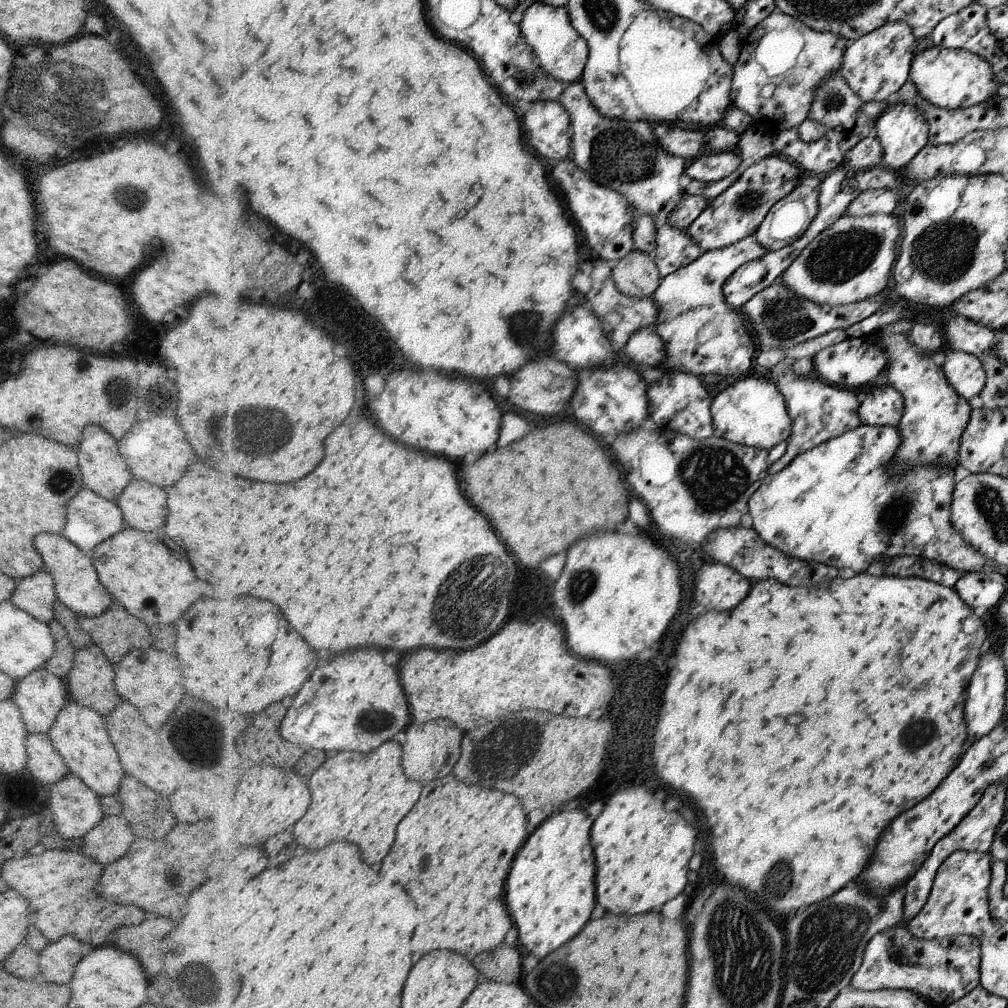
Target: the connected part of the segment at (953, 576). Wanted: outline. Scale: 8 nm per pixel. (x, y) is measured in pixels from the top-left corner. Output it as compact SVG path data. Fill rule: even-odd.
M919 556L888 559L885 572L897 577L918 577L948 587L953 587L955 582L964 574L949 566Z

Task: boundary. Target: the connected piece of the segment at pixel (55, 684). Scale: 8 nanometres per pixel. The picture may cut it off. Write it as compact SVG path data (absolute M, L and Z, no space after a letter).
M42 667L17 681L11 699L20 709L24 728L30 735L49 736L68 696L66 683Z

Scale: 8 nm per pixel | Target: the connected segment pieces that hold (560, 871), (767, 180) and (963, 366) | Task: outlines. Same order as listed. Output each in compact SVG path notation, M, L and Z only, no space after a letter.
M559 810L556 812L556 816L551 815L546 820L542 821L540 825L529 835L528 840L524 843L524 846L520 848L520 856L516 856L516 864L512 864L512 872L509 871L506 884L507 906L508 910L512 913L518 930L518 941L525 948L528 948L530 952L534 952L536 956L546 956L550 954L552 950L558 950L560 946L564 946L568 940L572 940L582 928L584 924L588 922L590 918L590 910L594 910L596 906L596 888L594 888L594 872L596 872L596 866L594 866L594 854L592 848L590 848L590 826L592 826L592 820L584 814L586 810Z
M779 155L764 157L760 162L746 168L738 180L726 188L722 194L710 201L710 206L685 231L692 242L696 242L704 252L721 249L752 236L763 220L767 218L771 208L784 196L792 194L792 190L802 182L806 173L794 162Z
M947 347L944 352L942 367L947 380L961 397L970 402L982 392L986 384L986 372L981 360L976 355Z

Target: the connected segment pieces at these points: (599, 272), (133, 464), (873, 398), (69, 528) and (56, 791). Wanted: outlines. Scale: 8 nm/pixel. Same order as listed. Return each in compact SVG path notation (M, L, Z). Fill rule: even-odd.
M597 256L592 258L590 263L593 267L590 274L592 288L585 296L580 295L580 298L583 301L590 301L592 304L591 311L602 319L603 333L610 340L610 344L614 346L614 350L620 353L623 350L623 346L626 346L626 342L630 340L630 336L634 334L634 330L640 330L640 328L646 328L646 326L654 326L656 316L658 316L658 309L652 297L632 298L620 292L612 278L611 269L613 264L608 263L608 260Z
M172 415L137 420L118 441L118 452L134 479L146 480L165 490L174 486L197 458L194 447L184 436L180 422Z
M875 384L865 397L861 397L859 416L864 425L898 428L904 416L904 398L888 384Z
M83 488L66 506L66 524L62 536L82 552L90 554L103 540L114 536L125 527L123 512L115 501L106 500L96 492Z
M72 774L52 785L50 804L55 828L66 840L84 838L105 817L100 797Z

